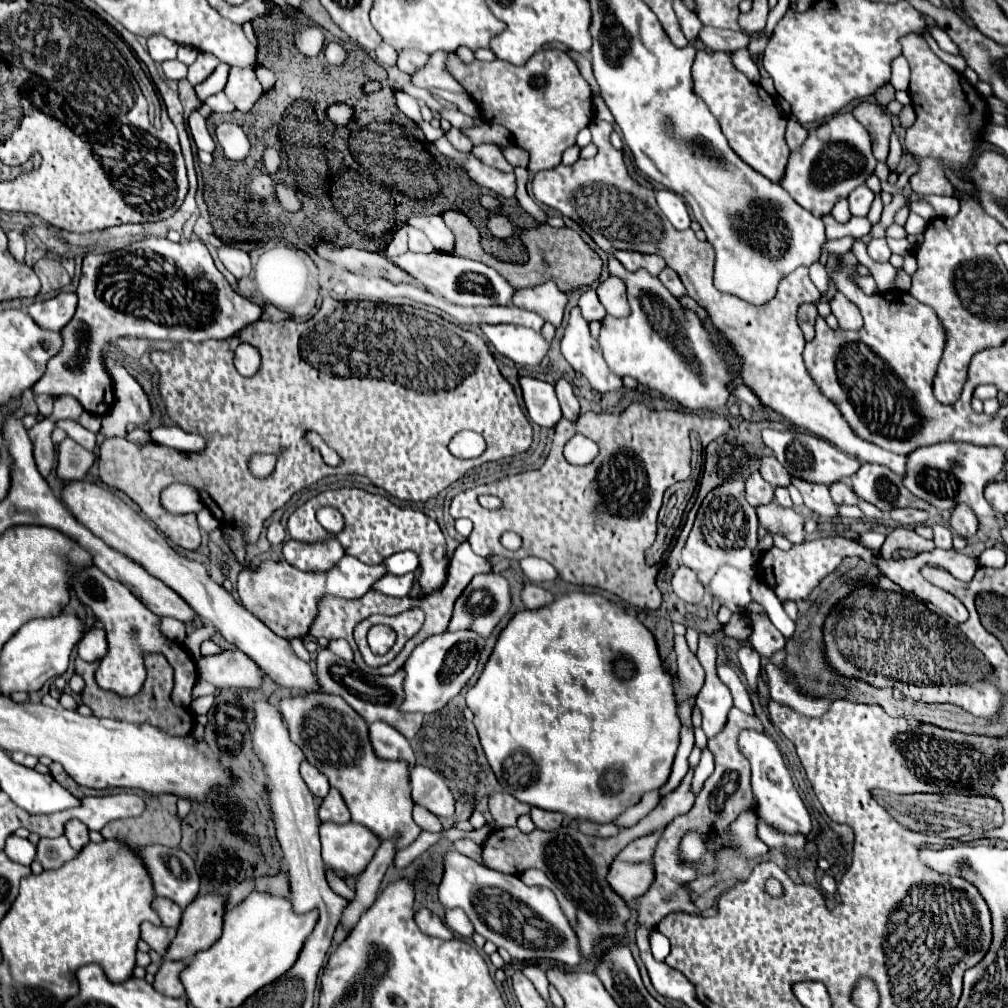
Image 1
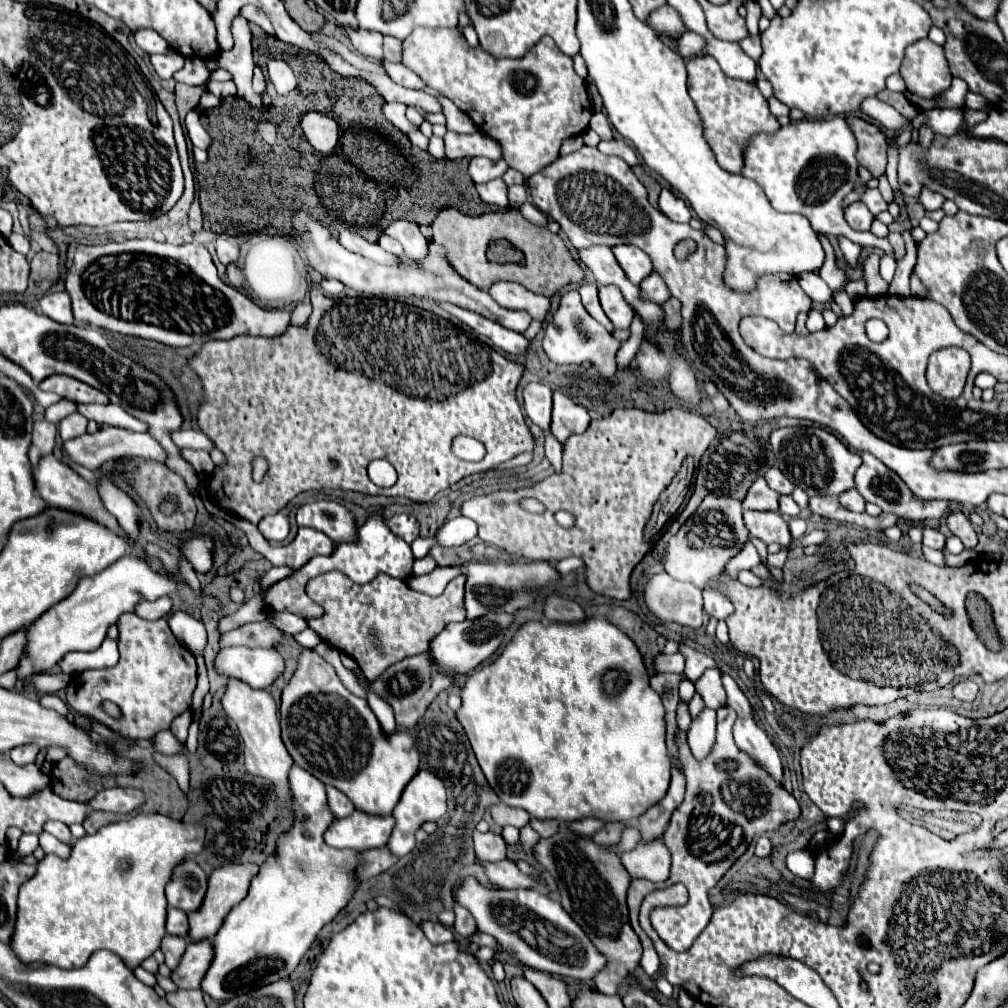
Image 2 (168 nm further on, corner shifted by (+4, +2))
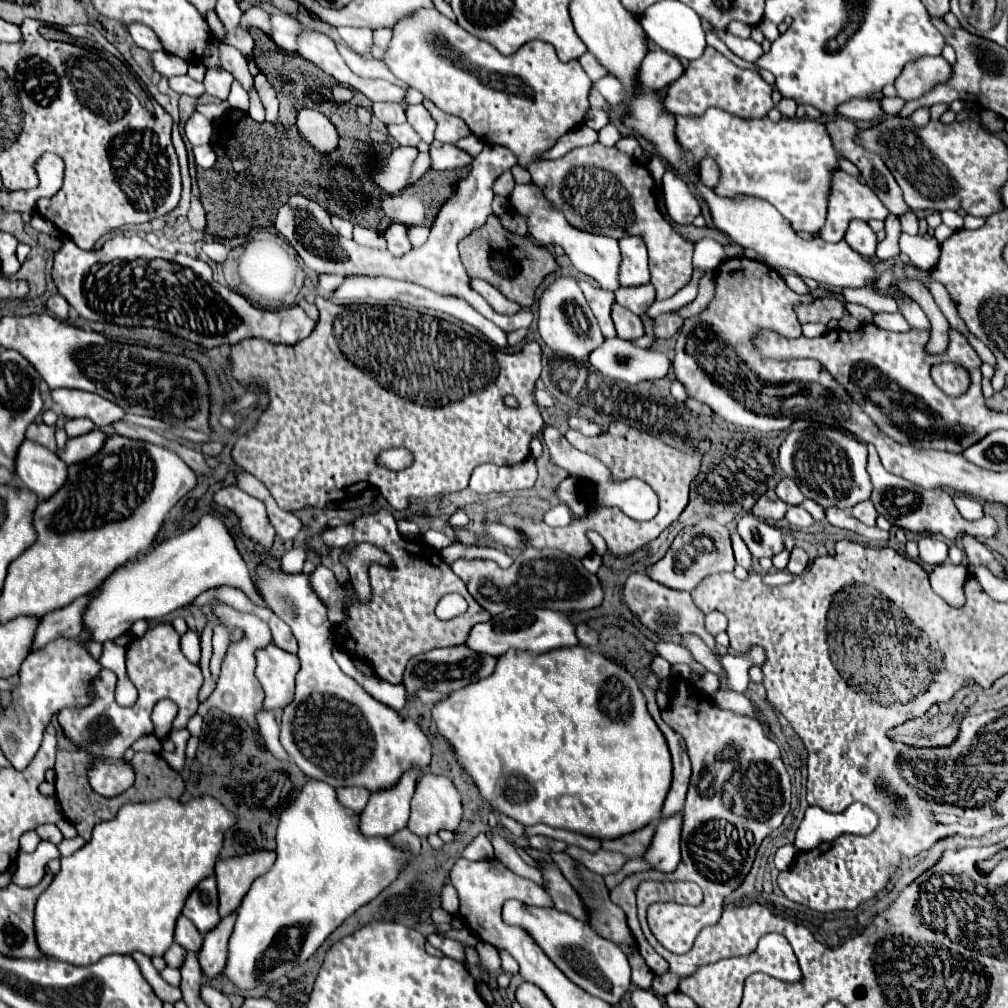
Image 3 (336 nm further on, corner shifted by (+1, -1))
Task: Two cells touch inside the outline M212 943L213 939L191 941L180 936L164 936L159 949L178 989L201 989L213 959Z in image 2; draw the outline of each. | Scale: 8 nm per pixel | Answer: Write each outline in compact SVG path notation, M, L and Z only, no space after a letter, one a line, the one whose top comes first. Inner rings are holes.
M164 936L159 949L164 953L165 964L171 971L178 966L179 959L182 958L187 948L187 941L188 939L180 936Z
M213 939L187 941L187 948L170 978L178 989L201 989L202 980L213 959Z

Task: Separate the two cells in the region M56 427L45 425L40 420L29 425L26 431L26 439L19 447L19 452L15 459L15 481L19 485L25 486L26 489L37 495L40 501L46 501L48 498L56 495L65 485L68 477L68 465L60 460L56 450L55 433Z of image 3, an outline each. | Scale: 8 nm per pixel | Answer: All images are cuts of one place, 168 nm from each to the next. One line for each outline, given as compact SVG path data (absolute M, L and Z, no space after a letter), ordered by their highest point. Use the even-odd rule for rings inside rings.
M38 420L27 428L26 439L46 447L49 451L56 452L56 428L57 426L50 427L50 425L45 425L45 423Z
M25 439L15 459L15 481L37 495L40 501L56 495L65 485L68 465L60 460L58 452Z

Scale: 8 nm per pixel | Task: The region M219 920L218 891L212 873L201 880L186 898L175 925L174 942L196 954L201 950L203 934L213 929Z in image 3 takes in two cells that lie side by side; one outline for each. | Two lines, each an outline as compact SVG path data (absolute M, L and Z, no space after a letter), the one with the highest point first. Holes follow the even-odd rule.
M213 873L191 890L181 914L187 917L202 934L207 933L219 923L218 891Z
M180 914L175 925L174 942L181 945L186 951L196 954L198 950L201 950L203 934L187 917Z

